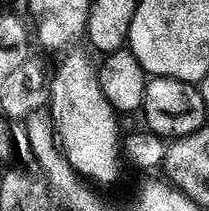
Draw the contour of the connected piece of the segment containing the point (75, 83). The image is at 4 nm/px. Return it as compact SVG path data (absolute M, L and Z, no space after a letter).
M67 54L60 60L55 75L50 75L49 83L49 121L67 162L80 179L88 183L117 181L119 154L121 158L120 115L111 106L105 92L101 92L96 63L91 63L83 54Z

